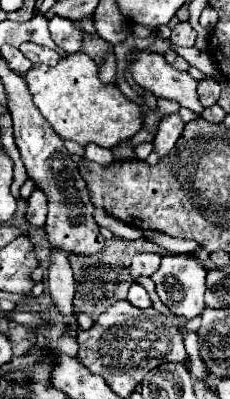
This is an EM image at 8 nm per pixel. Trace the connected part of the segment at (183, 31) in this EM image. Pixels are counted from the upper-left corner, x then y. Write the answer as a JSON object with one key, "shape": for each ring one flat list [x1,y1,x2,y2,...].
{"shape":[[183,21,183,23,177,23,177,25,173,27,169,39,171,39,173,45,191,47,191,45,195,43,195,37,197,37,197,33,195,33,195,29,191,27,191,23,189,23,189,21]]}

